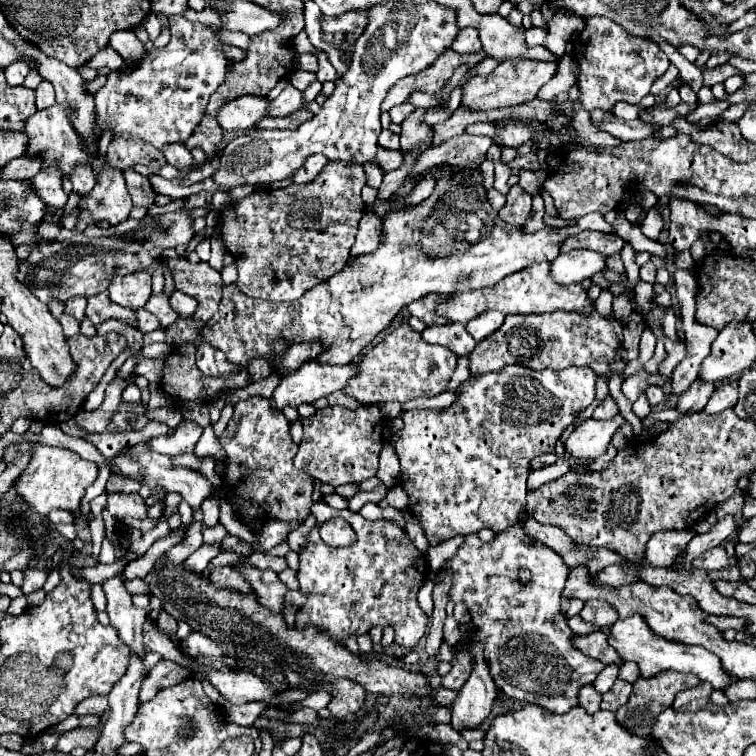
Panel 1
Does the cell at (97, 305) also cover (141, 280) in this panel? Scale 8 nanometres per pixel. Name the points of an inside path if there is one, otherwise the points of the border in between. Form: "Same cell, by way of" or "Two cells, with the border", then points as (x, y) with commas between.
Two cells, with the border (107, 291), (109, 298), (115, 304), (119, 304), (119, 306), (125, 308), (130, 308), (130, 311), (135, 311)

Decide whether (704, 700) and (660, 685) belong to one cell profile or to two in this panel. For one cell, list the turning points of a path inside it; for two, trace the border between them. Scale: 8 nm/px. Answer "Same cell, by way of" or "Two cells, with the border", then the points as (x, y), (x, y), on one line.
Two cells, with the border (672, 707), (673, 702), (675, 701), (675, 696), (679, 692), (681, 692), (681, 690), (686, 690), (687, 688), (698, 686), (700, 682)

